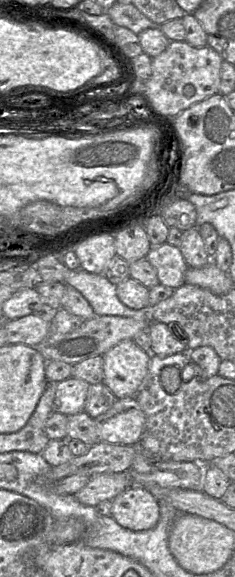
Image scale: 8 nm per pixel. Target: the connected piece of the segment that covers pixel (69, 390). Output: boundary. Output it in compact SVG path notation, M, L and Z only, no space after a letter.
M72 376L55 383L53 411L65 415L84 411L89 386L88 382Z

